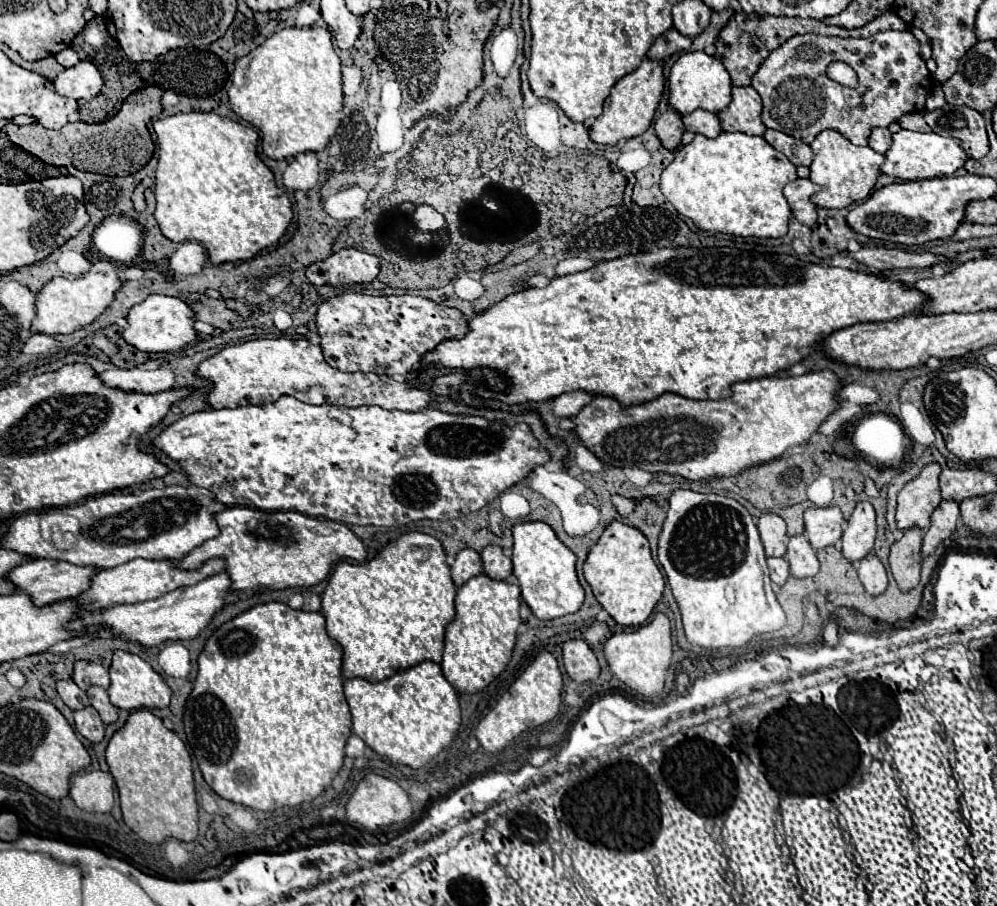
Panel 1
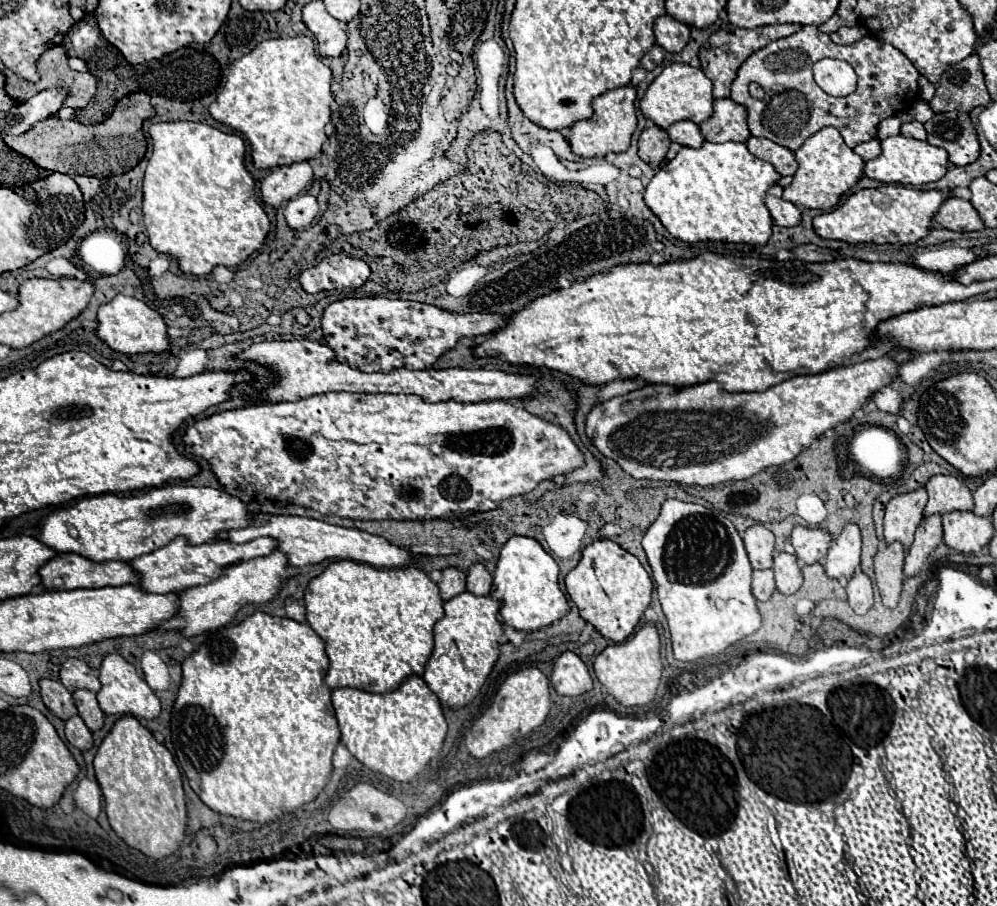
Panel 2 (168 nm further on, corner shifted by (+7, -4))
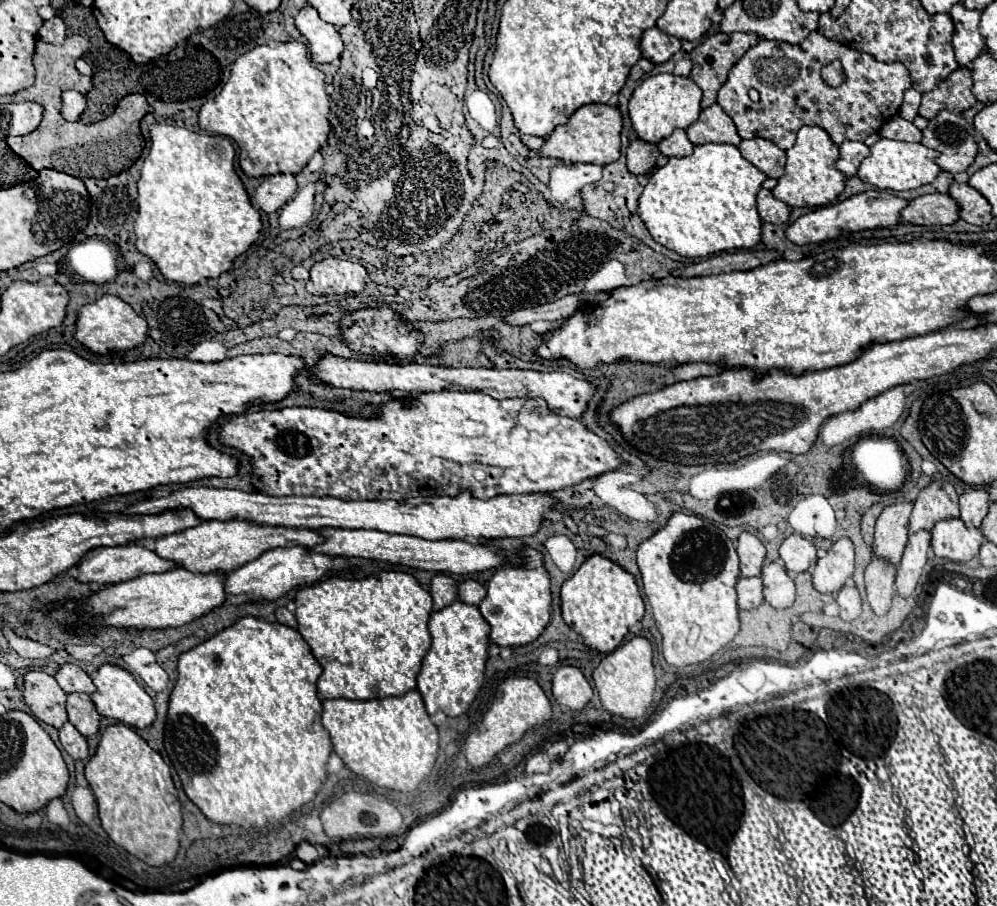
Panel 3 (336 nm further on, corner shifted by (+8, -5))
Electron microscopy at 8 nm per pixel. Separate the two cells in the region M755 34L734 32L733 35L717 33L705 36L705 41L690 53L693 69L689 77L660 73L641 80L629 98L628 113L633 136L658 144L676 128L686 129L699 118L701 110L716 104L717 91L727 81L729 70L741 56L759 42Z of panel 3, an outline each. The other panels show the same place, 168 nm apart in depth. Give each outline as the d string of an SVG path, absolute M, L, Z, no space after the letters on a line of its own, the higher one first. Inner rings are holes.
M718 30L715 34L705 36L705 41L692 50L690 60L693 62L693 69L689 74L689 79L693 80L702 91L700 103L702 109L716 104L717 91L727 81L733 64L737 63L737 60L740 60L741 56L759 41L755 34L734 32L733 35L729 35L722 34Z
M660 73L641 80L628 102L628 113L631 118L633 136L648 142L658 144L666 136L670 136L676 128L686 129L699 118L702 106L702 91L689 77L672 73Z

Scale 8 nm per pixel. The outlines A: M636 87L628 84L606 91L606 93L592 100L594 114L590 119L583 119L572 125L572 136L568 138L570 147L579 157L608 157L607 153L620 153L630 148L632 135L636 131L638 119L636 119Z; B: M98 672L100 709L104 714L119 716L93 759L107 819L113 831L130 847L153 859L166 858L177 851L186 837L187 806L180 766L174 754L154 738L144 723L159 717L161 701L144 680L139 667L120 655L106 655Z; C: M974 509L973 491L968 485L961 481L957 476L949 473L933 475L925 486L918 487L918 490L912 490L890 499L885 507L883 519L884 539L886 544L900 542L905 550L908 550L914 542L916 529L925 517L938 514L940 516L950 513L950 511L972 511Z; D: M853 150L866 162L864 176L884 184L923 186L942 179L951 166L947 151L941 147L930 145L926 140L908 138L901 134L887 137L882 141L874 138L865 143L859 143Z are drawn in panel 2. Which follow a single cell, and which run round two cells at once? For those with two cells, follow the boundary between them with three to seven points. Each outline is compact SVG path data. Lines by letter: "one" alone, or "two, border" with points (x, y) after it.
A: one
B: two, border (119, 716), (131, 714), (144, 721)
C: two, border (925, 485), (927, 495), (923, 509), (925, 516)
D: two, border (881, 141), (879, 155), (866, 162)

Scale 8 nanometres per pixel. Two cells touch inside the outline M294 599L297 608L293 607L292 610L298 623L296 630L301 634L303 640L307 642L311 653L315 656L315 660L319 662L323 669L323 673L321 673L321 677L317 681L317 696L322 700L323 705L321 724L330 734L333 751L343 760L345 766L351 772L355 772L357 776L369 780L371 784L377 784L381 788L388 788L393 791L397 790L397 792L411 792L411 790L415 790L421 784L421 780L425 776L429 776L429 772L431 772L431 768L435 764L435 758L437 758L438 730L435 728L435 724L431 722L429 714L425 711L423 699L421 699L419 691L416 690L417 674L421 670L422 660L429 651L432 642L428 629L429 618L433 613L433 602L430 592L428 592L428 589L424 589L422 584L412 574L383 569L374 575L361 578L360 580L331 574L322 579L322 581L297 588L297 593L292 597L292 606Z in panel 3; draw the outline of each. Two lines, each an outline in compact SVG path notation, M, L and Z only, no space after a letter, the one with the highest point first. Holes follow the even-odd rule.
M383 569L374 575L361 578L360 580L331 574L322 579L322 581L297 588L297 593L292 597L292 606L294 599L297 608L293 607L292 610L298 623L298 628L296 630L301 634L303 640L307 642L311 653L315 656L315 660L319 662L323 669L323 673L321 673L321 677L319 677L319 681L317 681L317 696L319 696L320 700L337 700L340 698L346 700L373 700L401 696L410 690L416 689L417 674L419 674L419 670L421 670L422 660L425 657L425 654L429 651L432 642L428 623L429 618L433 613L433 602L428 589L424 589L422 584L420 584L412 574Z
M418 690L373 700L323 700L322 705L321 724L330 734L333 751L357 776L369 780L371 784L397 792L411 792L421 784L425 776L429 776L437 758L438 730L425 711L425 704Z

